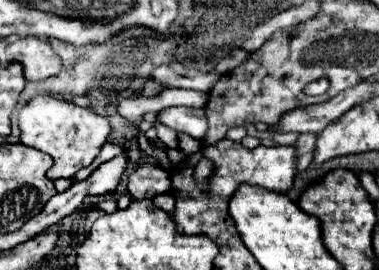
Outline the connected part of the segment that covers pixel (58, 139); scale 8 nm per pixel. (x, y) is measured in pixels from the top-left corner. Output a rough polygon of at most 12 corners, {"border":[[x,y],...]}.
{"border":[[53,96],[19,112],[19,142],[71,178],[101,152],[107,118]]}

